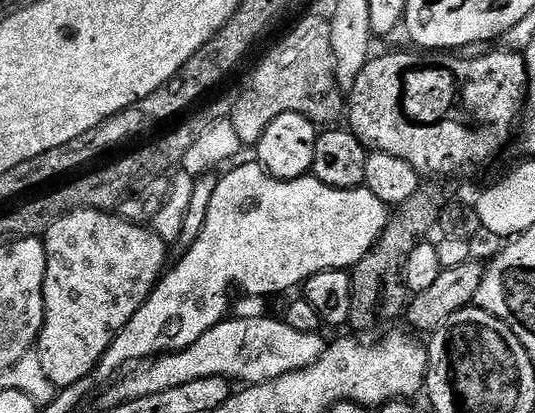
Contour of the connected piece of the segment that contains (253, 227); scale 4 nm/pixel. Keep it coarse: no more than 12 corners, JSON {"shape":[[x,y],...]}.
{"shape":[[260,163],[96,366],[111,381],[198,342],[248,298],[352,270],[388,224],[366,187]]}

